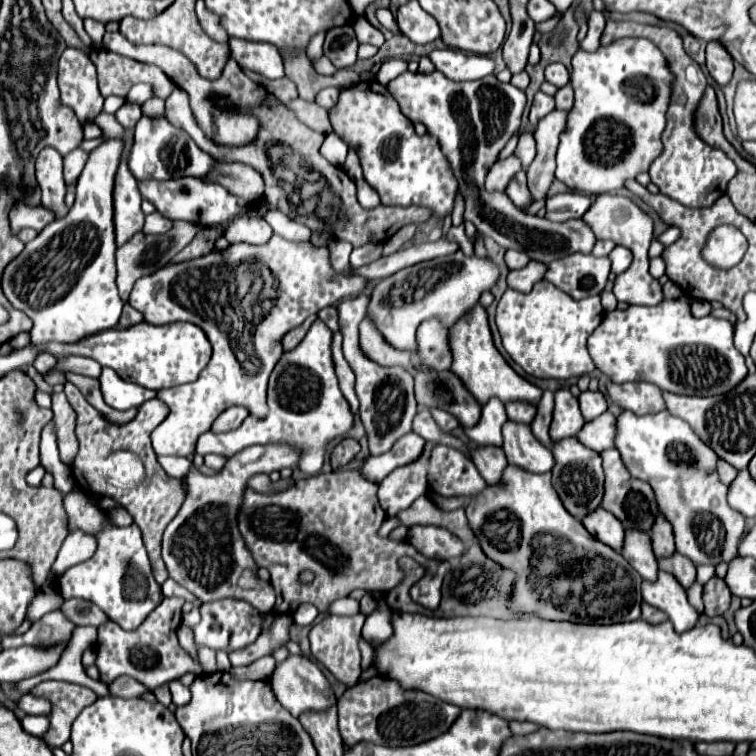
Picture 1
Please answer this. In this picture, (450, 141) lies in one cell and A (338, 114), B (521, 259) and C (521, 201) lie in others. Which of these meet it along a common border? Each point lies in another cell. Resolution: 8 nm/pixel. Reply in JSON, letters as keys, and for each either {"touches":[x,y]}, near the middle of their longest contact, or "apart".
{"A":{"touches":[446,157]},"B":{"touches":[519,251]},"C":{"touches":[512,202]}}

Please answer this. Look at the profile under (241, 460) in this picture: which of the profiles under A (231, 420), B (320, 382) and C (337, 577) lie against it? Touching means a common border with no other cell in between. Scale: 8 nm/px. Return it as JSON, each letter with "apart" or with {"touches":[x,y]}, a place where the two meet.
{"A":"apart","B":{"touches":[269,443]},"C":{"touches":[240,532]}}

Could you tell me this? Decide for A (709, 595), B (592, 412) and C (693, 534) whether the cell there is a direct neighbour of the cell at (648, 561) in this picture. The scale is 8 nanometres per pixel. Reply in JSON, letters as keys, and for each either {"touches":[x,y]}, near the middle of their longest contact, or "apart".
{"A":"apart","B":"apart","C":"apart"}

